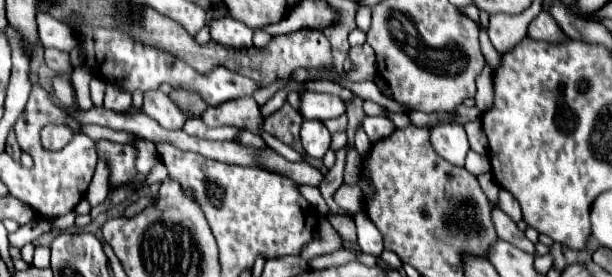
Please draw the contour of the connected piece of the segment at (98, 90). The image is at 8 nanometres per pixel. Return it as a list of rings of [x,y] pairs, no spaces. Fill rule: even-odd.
[[[92,79],[92,81],[90,81],[90,95],[92,95],[94,105],[96,105],[96,107],[102,107],[102,101],[104,101],[104,81]]]

